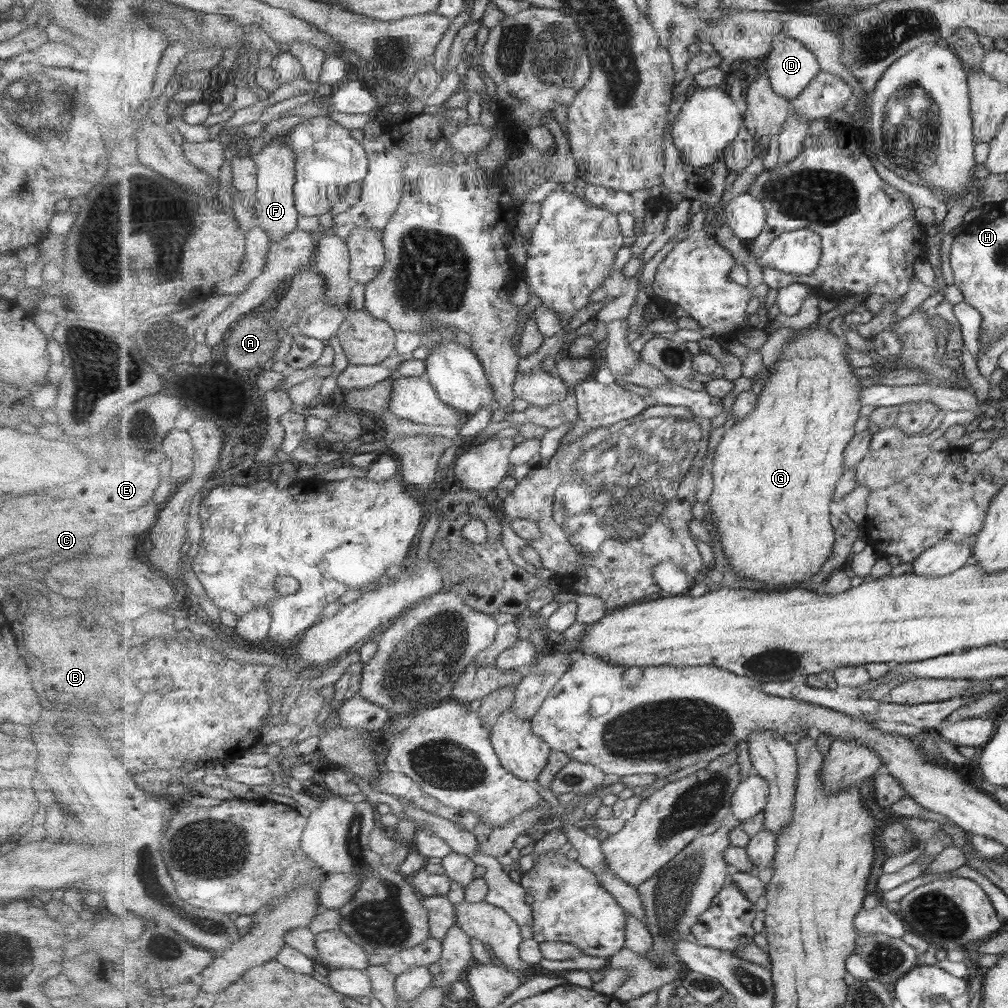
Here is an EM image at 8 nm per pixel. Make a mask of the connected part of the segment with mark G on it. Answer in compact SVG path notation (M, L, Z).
M819 321L811 323L808 327L797 329L799 335L793 337L782 348L774 369L769 373L769 378L763 383L763 389L760 392L757 407L745 417L741 417L723 436L722 440L716 447L713 461L710 463L710 471L713 474L713 492L709 496L709 514L706 518L711 523L712 530L717 531L721 548L727 557L727 562L735 568L737 574L741 574L743 578L753 578L771 586L779 586L779 584L789 584L789 582L799 582L799 580L807 580L811 576L815 576L821 568L828 563L832 557L832 548L836 546L835 530L831 526L831 502L833 502L833 494L837 488L837 482L843 474L843 452L849 447L850 441L857 435L857 420L861 414L861 377L855 374L855 366L847 361L847 348L849 344L845 338L841 339L835 336L827 324L819 324Z

